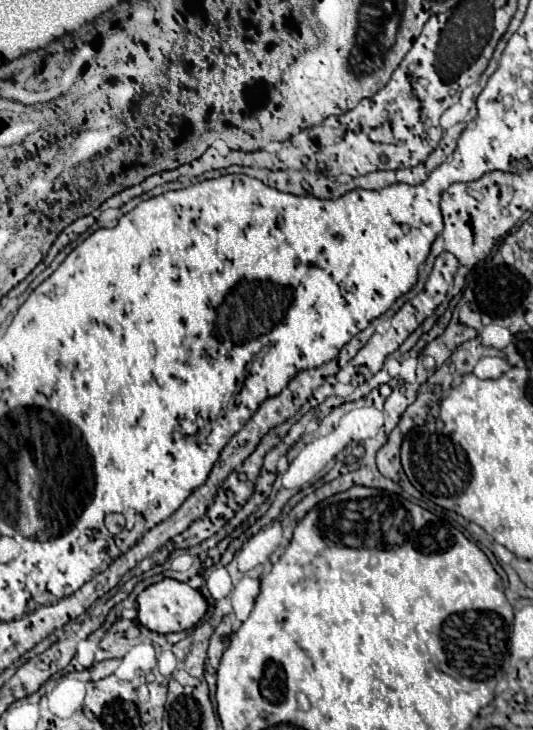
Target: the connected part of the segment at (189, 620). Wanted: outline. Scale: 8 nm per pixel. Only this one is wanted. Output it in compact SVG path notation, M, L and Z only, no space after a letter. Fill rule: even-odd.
M164 578L162 582L156 582L152 586L148 586L140 596L138 596L138 622L142 626L146 626L152 632L160 632L160 634L170 634L170 632L180 632L180 630L188 630L192 626L198 624L198 620L206 614L208 610L208 602L206 598L190 588L184 582L172 580L172 578Z

